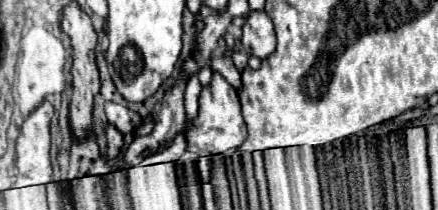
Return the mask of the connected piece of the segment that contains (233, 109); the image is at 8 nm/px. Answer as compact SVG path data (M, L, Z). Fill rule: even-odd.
M213 74L213 82L209 88L203 88L199 96L199 114L195 120L191 120L185 138L187 138L187 150L195 152L199 156L215 156L223 154L231 148L237 148L245 142L247 128L241 114L241 104L237 100L237 90L219 74Z

